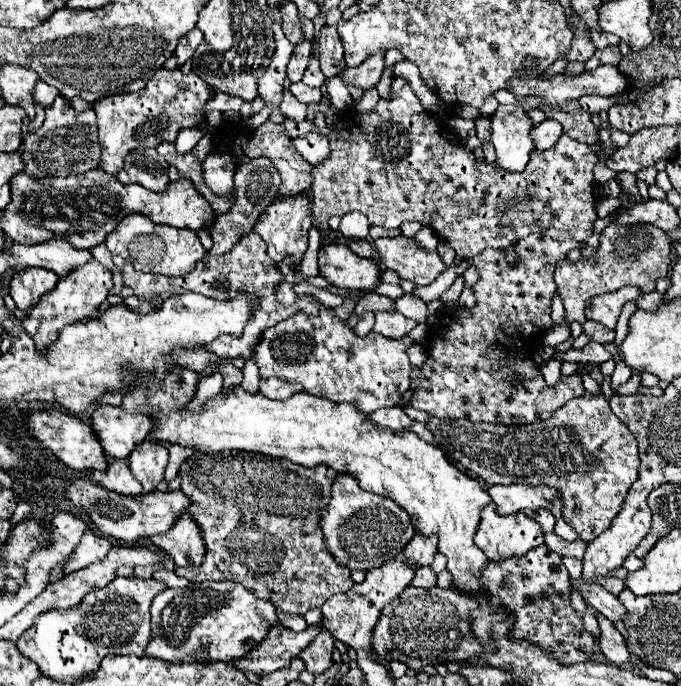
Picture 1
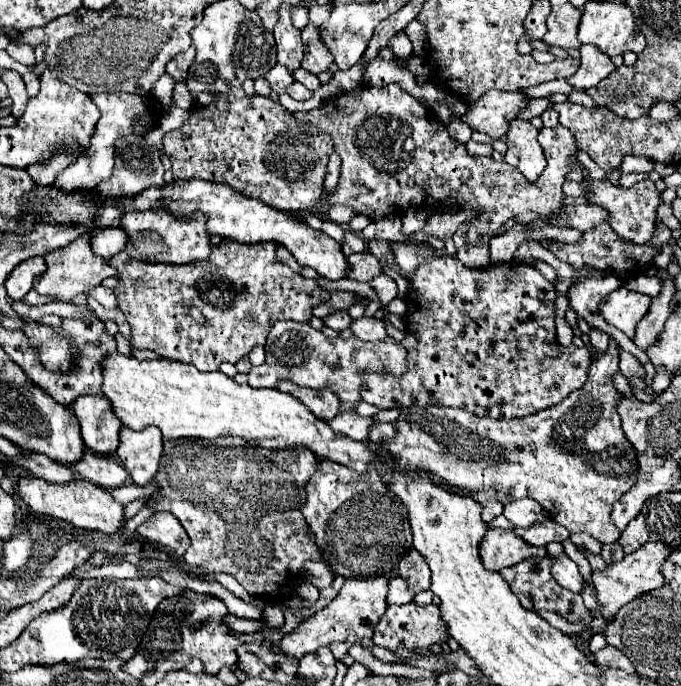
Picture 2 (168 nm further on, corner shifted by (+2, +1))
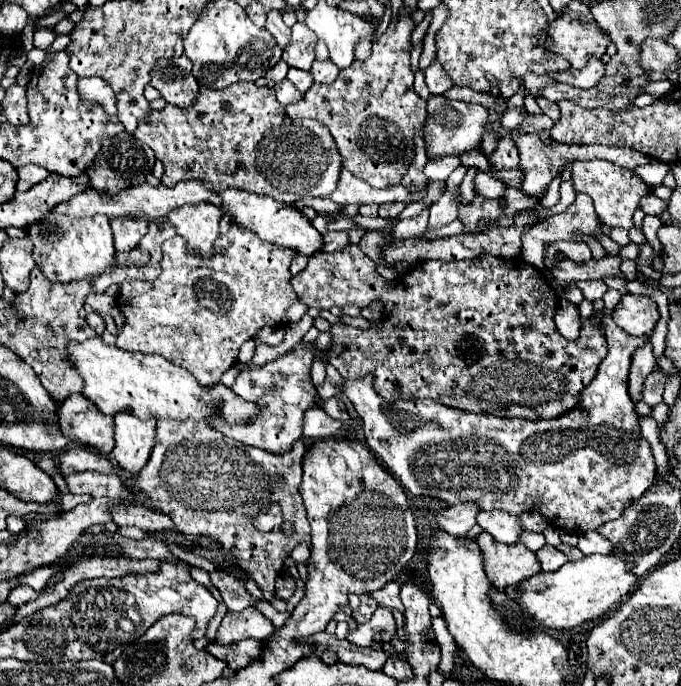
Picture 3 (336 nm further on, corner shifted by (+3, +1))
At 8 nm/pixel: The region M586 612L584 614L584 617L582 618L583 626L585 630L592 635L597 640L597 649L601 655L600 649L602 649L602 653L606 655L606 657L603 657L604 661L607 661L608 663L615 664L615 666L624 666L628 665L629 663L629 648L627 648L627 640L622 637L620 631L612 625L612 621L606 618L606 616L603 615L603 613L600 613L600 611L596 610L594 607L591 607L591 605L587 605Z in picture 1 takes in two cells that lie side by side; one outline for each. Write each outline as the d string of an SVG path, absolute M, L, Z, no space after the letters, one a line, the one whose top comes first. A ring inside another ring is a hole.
M587 605L586 609L584 617L582 618L583 626L585 630L598 641L600 636L600 628L599 623L597 622L598 620L595 618L597 610L594 607L591 607L591 605Z
M596 611L595 617L599 623L600 636L597 641L597 649L601 655L602 653L606 655L603 657L604 661L608 663L615 664L615 666L624 666L629 663L629 648L627 648L627 640L622 637L620 631L612 625L612 621L606 618L603 613Z

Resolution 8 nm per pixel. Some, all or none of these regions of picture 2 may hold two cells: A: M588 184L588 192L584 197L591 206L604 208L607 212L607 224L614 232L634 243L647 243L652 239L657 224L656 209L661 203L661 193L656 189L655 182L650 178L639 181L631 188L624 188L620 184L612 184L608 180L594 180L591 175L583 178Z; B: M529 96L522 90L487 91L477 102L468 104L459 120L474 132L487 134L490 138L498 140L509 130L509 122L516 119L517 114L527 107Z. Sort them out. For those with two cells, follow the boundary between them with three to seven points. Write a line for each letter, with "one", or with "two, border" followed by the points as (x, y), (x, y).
A: one
B: one

